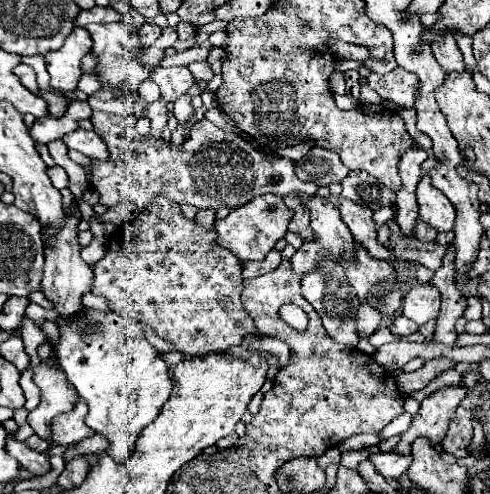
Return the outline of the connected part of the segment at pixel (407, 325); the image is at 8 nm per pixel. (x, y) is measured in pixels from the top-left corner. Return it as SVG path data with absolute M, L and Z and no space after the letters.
M399 315L397 319L393 319L391 323L391 333L399 335L399 337L407 337L407 335L413 335L418 330L419 326L409 319L405 319L405 315Z

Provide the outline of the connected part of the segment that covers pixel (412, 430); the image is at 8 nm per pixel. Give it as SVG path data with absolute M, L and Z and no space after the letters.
M451 385L451 387L441 387L429 397L423 399L419 413L413 417L411 427L401 435L401 443L405 445L403 455L409 455L409 447L417 437L427 437L431 439L433 445L441 443L451 419L455 417L457 405L463 401L467 395L465 387Z

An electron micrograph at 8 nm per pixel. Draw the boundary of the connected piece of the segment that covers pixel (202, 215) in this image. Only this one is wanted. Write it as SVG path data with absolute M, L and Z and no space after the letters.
M213 209L197 211L195 221L197 221L197 223L201 223L205 229L213 229L213 227L215 227L215 211L213 211Z

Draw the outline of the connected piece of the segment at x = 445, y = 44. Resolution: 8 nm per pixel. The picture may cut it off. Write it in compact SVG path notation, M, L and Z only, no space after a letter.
M441 33L441 37L431 43L431 49L433 49L435 59L439 61L439 65L447 73L449 71L463 71L465 69L461 51L459 51L459 47L457 47L457 43L455 43L451 33Z

